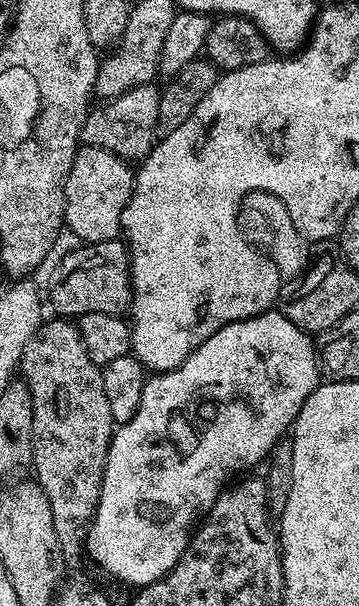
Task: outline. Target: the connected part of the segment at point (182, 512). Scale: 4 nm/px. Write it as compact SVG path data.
M271 309L263 315L257 315L239 323L224 325L224 329L212 333L212 337L208 337L208 341L204 341L204 345L196 348L179 367L171 371L151 374L147 378L144 393L140 397L140 409L136 409L132 421L121 424L110 439L100 497L94 510L94 518L90 520L90 525L86 528L84 551L88 559L91 559L104 574L127 583L128 586L134 587L133 589L141 589L150 583L160 581L180 561L184 549L190 544L192 532L199 526L200 520L210 514L210 507L231 482L230 475L244 470L245 467L257 468L258 462L269 456L271 449L293 428L304 401L308 401L310 394L318 388L319 382L320 364L315 340L302 328L288 321L288 317L278 309Z

